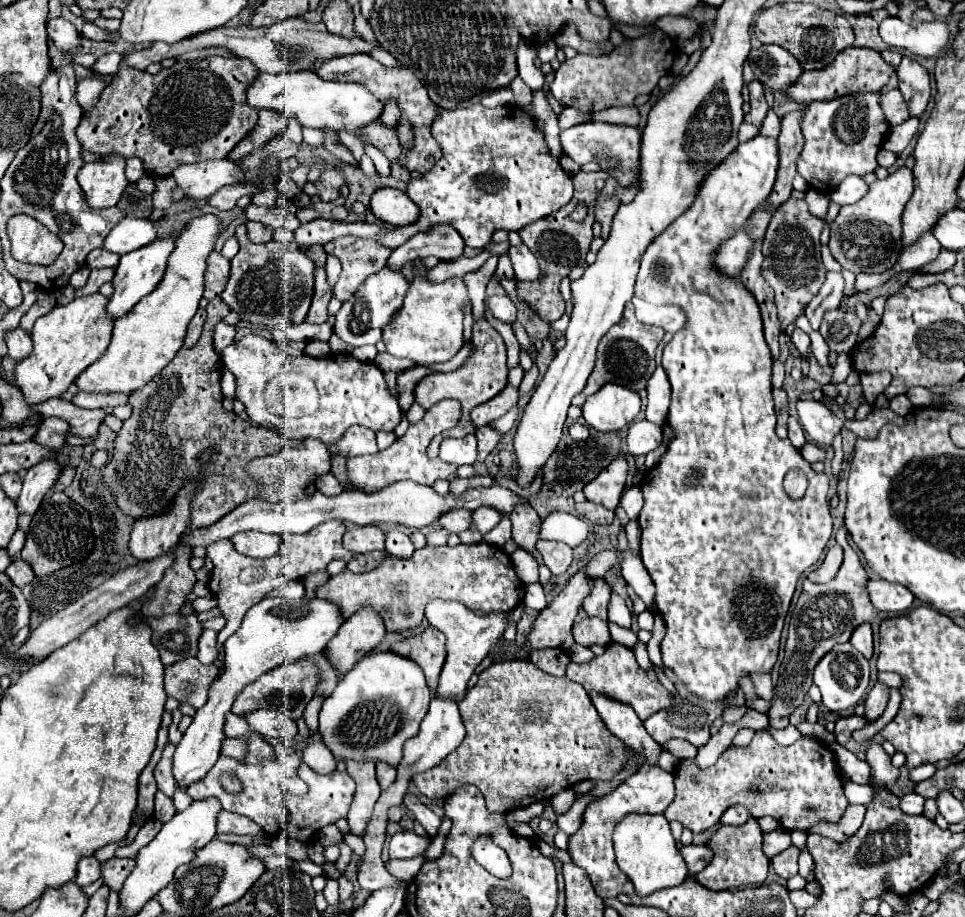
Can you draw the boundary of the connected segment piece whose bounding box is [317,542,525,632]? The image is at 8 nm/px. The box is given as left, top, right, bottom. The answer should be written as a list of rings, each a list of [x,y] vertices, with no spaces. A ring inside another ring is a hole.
[[[479,542],[479,544],[457,544],[457,546],[425,546],[415,550],[407,560],[385,556],[383,564],[367,574],[341,574],[329,578],[329,582],[317,588],[317,596],[335,602],[341,608],[343,618],[349,618],[355,610],[371,604],[385,622],[387,632],[399,632],[403,628],[415,628],[423,620],[423,608],[429,598],[457,600],[471,610],[495,612],[495,606],[513,610],[523,602],[525,586],[517,578],[509,554],[501,548]]]

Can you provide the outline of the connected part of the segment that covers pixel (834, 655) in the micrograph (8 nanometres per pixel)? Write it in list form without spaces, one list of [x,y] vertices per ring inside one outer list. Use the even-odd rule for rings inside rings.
[[[839,644],[833,646],[823,660],[815,666],[815,674],[813,674],[813,682],[819,686],[821,696],[823,696],[823,706],[831,712],[839,712],[839,710],[847,710],[847,708],[855,708],[863,696],[865,690],[869,686],[869,662],[863,658],[863,654],[859,654],[851,644]]]

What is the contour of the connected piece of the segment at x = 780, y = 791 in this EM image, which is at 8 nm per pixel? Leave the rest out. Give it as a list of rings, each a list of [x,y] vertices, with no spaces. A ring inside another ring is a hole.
[[[765,728],[755,732],[749,746],[729,746],[721,754],[721,758],[707,770],[699,770],[693,764],[693,760],[681,760],[675,770],[675,790],[677,790],[677,796],[665,810],[665,818],[679,820],[691,832],[701,832],[715,826],[729,806],[741,804],[753,814],[753,818],[771,816],[787,832],[799,830],[799,832],[811,834],[811,828],[821,820],[837,824],[843,818],[845,808],[849,804],[843,794],[843,782],[841,782],[837,758],[827,746],[823,746],[819,740],[811,736],[803,736],[791,746],[781,746],[773,740],[773,736]]]

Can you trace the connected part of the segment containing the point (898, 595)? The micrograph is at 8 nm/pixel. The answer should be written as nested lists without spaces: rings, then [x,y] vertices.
[[[873,580],[869,582],[867,590],[873,606],[883,612],[905,612],[915,600],[915,596],[909,590],[887,580]]]

